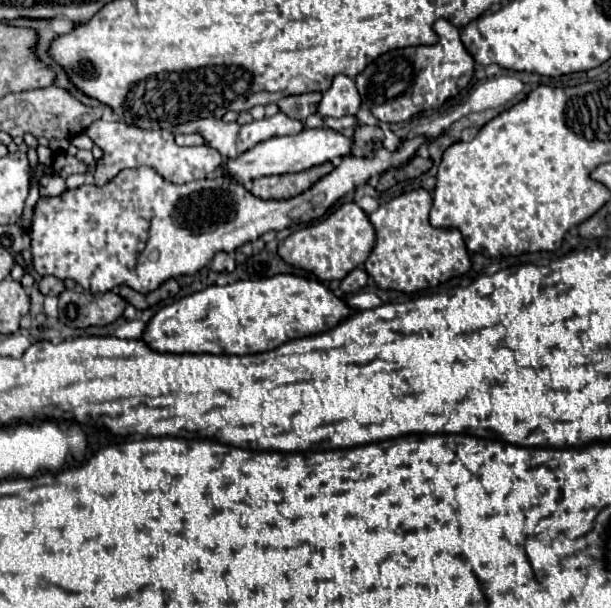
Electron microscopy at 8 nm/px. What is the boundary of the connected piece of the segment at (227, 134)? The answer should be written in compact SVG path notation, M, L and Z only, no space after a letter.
M209 117L209 119L197 119L183 123L175 129L177 133L199 133L205 143L213 149L217 149L223 157L235 159L237 149L235 149L235 139L239 133L239 123L225 123L223 119Z

